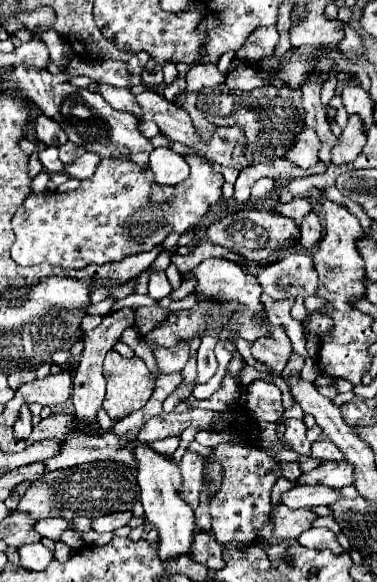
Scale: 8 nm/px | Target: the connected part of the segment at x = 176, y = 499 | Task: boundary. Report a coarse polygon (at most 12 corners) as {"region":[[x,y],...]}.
{"region":[[134,448],[160,558],[188,554],[196,526],[178,464]]}

